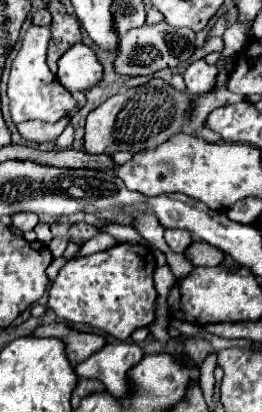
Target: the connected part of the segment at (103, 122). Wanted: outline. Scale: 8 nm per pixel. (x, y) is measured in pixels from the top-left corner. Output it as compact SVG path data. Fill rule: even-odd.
M220 72L216 86L212 92L202 96L188 96L172 90L170 84L164 80L150 80L148 84L128 88L124 92L118 92L116 96L108 98L104 104L100 104L96 110L92 110L86 118L86 134L84 134L84 148L88 154L114 154L120 150L128 152L140 152L146 148L156 148L170 140L176 134L192 134L200 136L208 142L218 142L220 136L208 128L204 128L204 118L218 106L232 104L246 100L238 94L228 94L224 90L224 82L228 78L228 72ZM190 102L196 102L194 112L190 118L184 118L184 112Z

